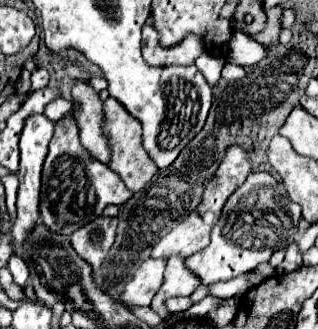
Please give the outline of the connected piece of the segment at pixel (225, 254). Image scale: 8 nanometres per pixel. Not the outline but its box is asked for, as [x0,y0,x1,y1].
[187,172,301,284]

